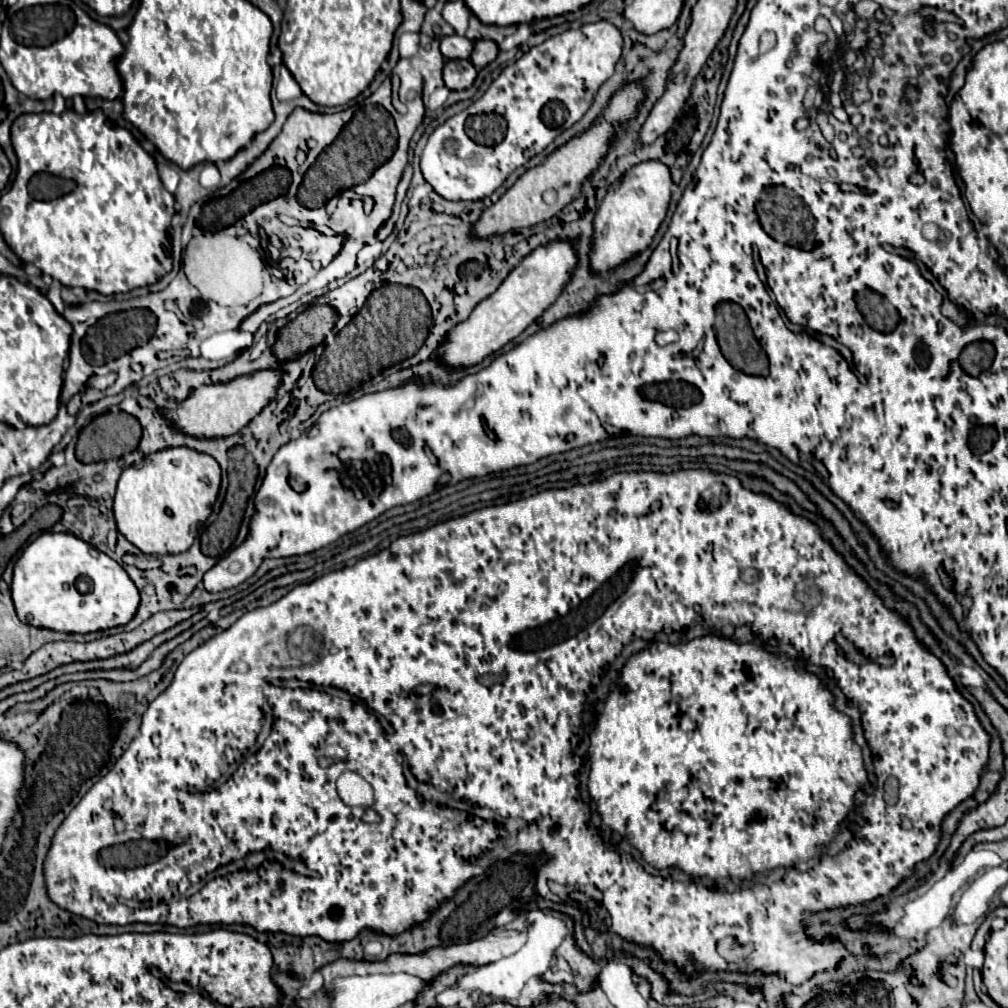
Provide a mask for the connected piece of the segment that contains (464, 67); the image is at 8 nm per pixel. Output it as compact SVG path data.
M469 59L465 61L447 61L443 69L443 81L449 89L467 89L473 85L477 71Z

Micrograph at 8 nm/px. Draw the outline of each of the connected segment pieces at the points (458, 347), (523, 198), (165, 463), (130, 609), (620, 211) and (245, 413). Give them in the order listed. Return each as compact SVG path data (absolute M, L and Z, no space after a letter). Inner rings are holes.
M555 237L553 241L539 245L509 273L509 277L499 285L499 289L489 295L485 301L481 301L467 321L459 323L449 335L443 347L439 347L439 355L447 365L453 367L469 367L481 363L487 355L495 353L509 341L513 341L517 335L525 331L527 325L531 325L541 313L555 303L555 299L561 295L565 285L571 281L573 271L577 269L577 245L573 241L565 241L561 237Z
M625 85L625 89L617 89L617 93L613 93L609 99L609 109L601 113L601 121L597 121L589 133L581 133L581 137L573 137L569 145L561 145L561 149L549 153L541 165L527 169L495 205L483 211L481 219L473 227L473 233L479 237L489 237L495 233L507 233L511 229L531 227L555 217L561 209L565 209L569 201L581 195L583 181L597 171L597 165L601 165L605 153L609 153L609 141L613 133L639 115L637 109L641 107L641 97L645 97L645 89L637 89L637 85Z
M169 447L151 453L141 465L131 465L121 473L113 503L117 529L143 553L183 553L193 545L207 521L219 493L219 483L221 469L211 455L189 447Z
M41 533L35 541L31 541L23 555L17 559L13 567L13 583L11 583L11 595L15 601L17 615L23 623L45 627L53 631L65 631L65 633L91 633L99 629L109 629L117 625L125 625L133 619L137 607L139 607L139 591L135 583L129 579L125 569L111 559L109 555L101 553L93 545L85 543L83 539L71 535L71 533ZM77 577L89 577L91 579L91 591L79 593L75 589Z
M643 161L641 165L633 165L607 189L603 205L595 215L595 249L591 253L593 271L605 273L633 253L643 251L653 241L671 201L671 185L673 181L667 165L661 165L661 161Z
M267 369L267 371L257 371L253 375L237 377L229 383L219 383L219 385L207 385L201 389L195 389L189 399L169 405L163 413L165 417L179 429L195 437L227 437L237 431L241 431L273 397L275 391L281 383L281 373Z

